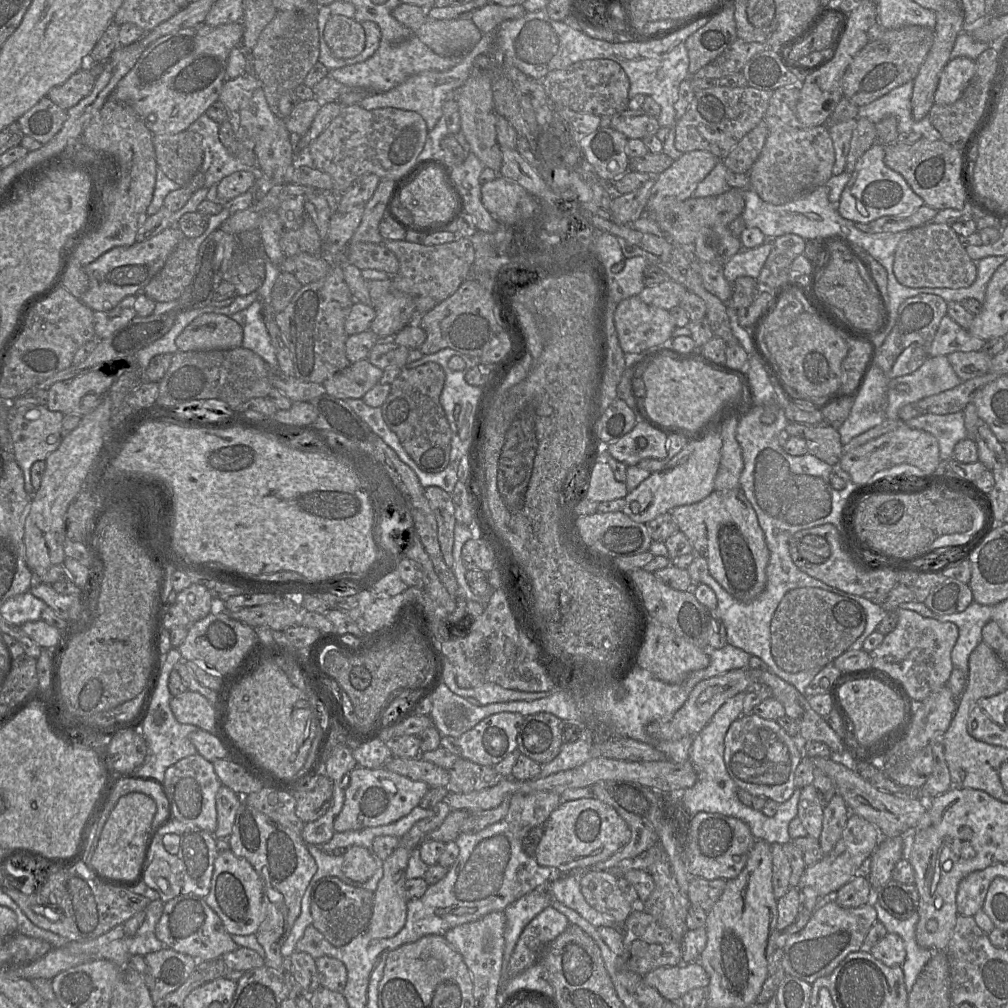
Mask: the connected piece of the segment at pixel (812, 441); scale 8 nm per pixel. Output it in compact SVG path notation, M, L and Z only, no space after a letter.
M814 426L805 439L808 453L830 466L839 462L842 456L840 434L832 426Z

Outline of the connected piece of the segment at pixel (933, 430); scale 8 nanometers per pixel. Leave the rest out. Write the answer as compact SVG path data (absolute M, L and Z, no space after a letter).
M963 411L946 415L925 414L905 423L908 427L924 430L937 439L941 461L950 461L955 445L968 437Z

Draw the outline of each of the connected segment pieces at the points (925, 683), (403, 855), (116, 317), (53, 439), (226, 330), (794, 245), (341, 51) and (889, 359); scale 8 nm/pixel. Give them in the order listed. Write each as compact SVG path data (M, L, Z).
M898 608L896 613L896 627L869 653L872 660L870 667L886 671L905 688L915 703L920 703L947 685L953 670L951 652L959 635L958 627L952 622L925 618L912 610Z
M445 801L438 802L432 808L432 815L417 821L411 829L400 837L398 847L383 861L383 877L380 879L374 892L372 916L366 931L371 939L384 939L395 936L405 925L407 917L407 899L405 897L404 883L408 860L413 849L418 848L425 840L425 836L437 829L452 811Z
M129 295L111 310L93 311L95 339L99 341L107 338L137 316L135 300L136 295Z
M26 405L18 408L9 423L15 460L23 472L24 487L31 500L36 493L31 482L31 467L36 461L46 460L48 455L61 444L63 439L61 436L63 417L64 414L59 411L51 411L46 405Z
M204 313L195 318L176 338L180 352L229 350L240 347L243 328L229 316Z
M796 234L778 236L771 242L772 250L756 279L761 288L765 287L766 279L769 276L790 269L794 259L803 254L806 247L806 240Z
M334 15L325 25L324 40L335 57L348 59L363 51L365 32L362 25L354 19Z
M919 294L906 299L899 307L895 325L883 344L877 349L872 363L878 366L888 379L904 376L916 371L929 357L929 350L942 318L947 315L947 302L933 294Z

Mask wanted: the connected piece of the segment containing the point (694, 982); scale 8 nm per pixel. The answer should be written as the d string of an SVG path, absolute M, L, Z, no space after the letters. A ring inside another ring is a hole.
M699 962L660 967L643 977L648 985L672 1002L679 1002L692 989L706 989L710 982L709 975Z

